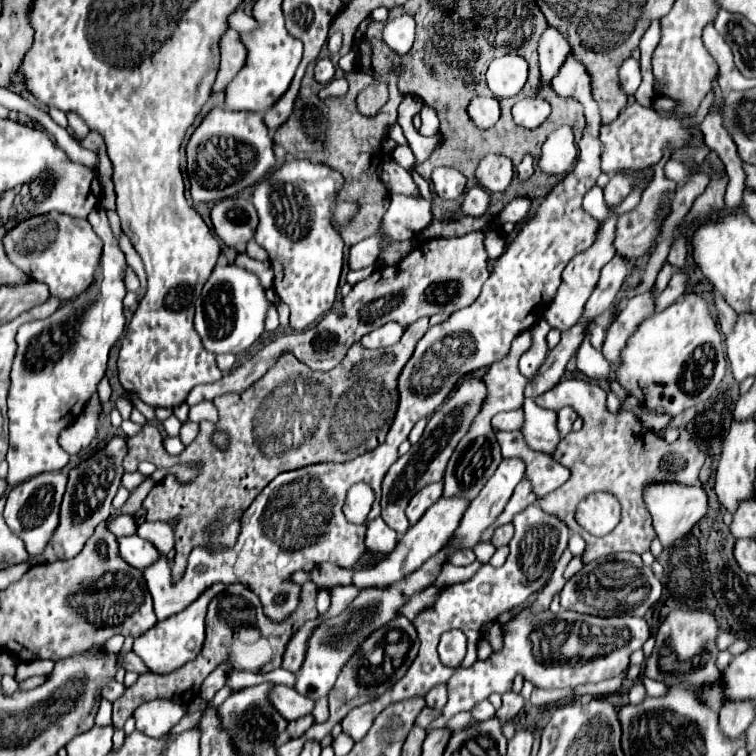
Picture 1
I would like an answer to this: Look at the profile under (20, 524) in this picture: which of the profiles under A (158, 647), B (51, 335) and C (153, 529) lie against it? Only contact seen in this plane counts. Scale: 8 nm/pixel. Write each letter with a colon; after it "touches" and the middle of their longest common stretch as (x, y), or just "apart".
A: apart
B: touches (34, 476)
C: apart

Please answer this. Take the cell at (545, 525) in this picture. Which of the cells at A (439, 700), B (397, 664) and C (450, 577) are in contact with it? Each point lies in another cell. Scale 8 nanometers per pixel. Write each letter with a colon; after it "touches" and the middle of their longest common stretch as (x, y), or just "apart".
A: touches (434, 687)
B: touches (395, 682)
C: touches (464, 581)

